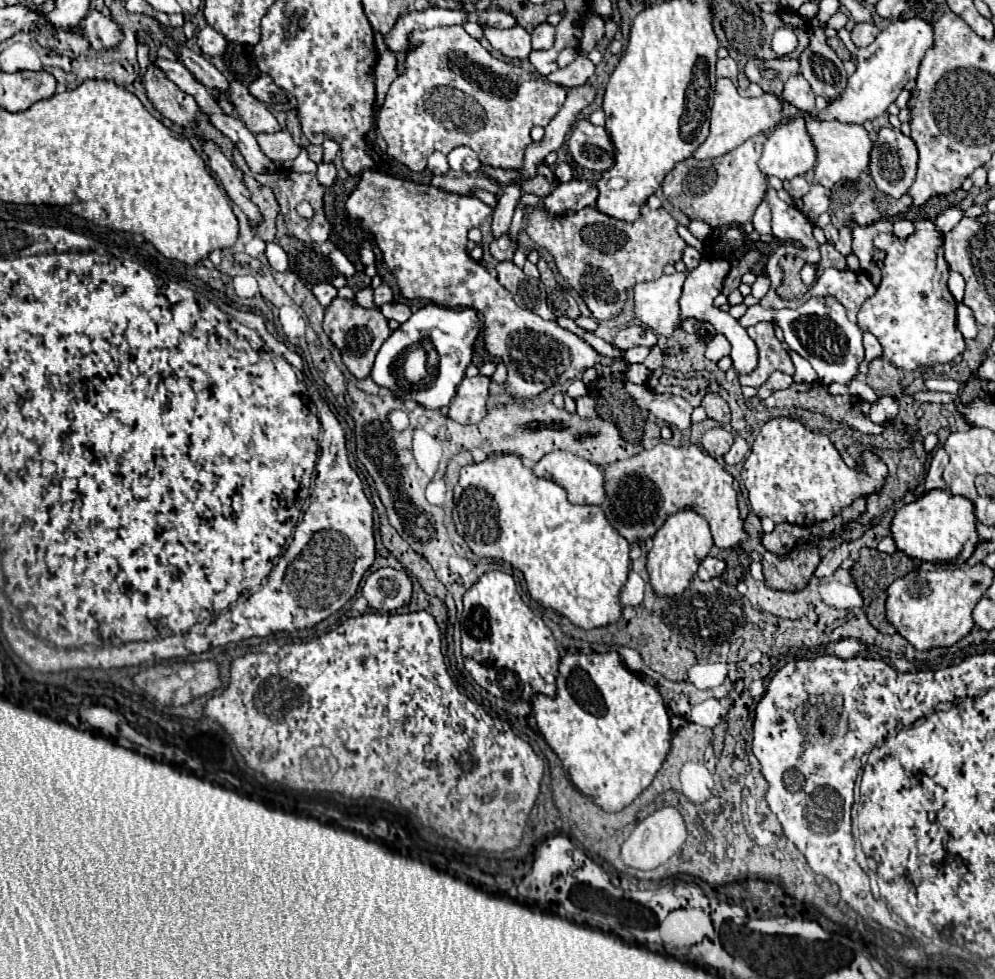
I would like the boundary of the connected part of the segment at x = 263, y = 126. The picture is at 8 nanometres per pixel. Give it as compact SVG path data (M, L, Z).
M230 80L226 96L234 104L234 110L240 116L240 120L244 122L244 126L252 134L258 134L258 132L278 132L280 130L276 118L268 112L268 108L260 100L256 100L248 92L248 88L242 82Z

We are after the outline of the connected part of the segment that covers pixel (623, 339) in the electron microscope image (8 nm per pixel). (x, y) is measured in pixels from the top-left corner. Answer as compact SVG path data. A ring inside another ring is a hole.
M628 326L628 328L622 328L616 334L614 346L622 348L622 350L628 350L628 348L634 348L634 346L654 346L656 340L658 340L658 336L650 328L646 328L646 326Z

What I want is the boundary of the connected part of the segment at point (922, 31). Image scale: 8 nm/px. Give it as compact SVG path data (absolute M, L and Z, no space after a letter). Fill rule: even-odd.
M910 16L904 20L890 22L878 38L868 48L858 48L856 56L856 72L848 78L848 88L844 94L830 102L824 112L814 112L818 120L840 120L850 124L862 124L866 120L874 120L886 112L886 108L898 98L900 90L906 86L908 80L914 80L918 74L918 66L924 54L934 44L934 22Z

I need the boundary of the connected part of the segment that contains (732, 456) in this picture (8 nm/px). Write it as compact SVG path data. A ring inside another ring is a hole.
M736 436L734 444L730 446L730 452L724 454L724 462L726 462L726 464L740 464L740 462L744 460L744 456L746 456L748 450L750 450L750 448L748 448L746 440L744 440L742 436Z

